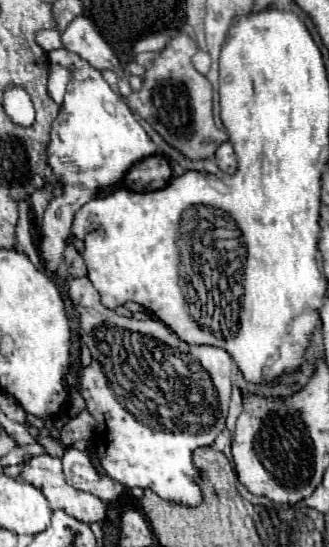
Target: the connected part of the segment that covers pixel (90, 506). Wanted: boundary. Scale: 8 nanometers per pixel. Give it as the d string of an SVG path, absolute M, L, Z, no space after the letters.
M40 454L40 456L32 456L28 458L24 464L22 464L22 472L20 472L20 478L26 480L28 484L36 486L48 500L50 508L52 510L64 510L66 514L70 514L72 518L78 518L82 522L98 522L98 520L104 520L106 516L106 504L102 500L98 500L96 496L92 494L86 494L82 490L76 490L72 488L64 474L62 474L62 462L58 456L50 456L50 454Z

